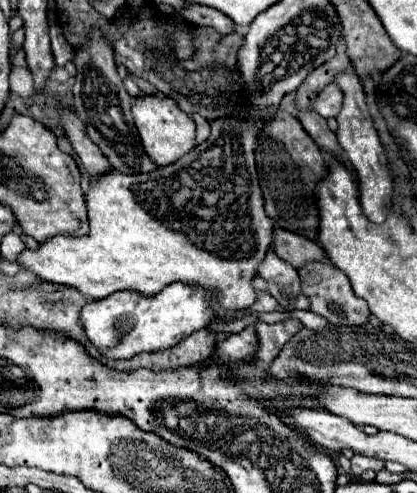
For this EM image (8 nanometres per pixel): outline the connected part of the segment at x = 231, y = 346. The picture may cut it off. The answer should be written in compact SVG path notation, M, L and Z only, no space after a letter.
M247 326L239 334L231 334L227 340L223 340L217 348L219 362L227 360L251 360L253 358L253 346L255 346L255 328Z

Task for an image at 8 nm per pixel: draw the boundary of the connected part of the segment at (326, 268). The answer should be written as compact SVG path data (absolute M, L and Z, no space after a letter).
M327 260L325 262L307 262L299 270L299 278L301 278L301 290L309 298L311 312L315 312L319 316L325 316L331 324L355 324L355 326L361 326L361 324L367 322L367 316L369 316L367 302L353 294L349 278L339 268L329 264Z

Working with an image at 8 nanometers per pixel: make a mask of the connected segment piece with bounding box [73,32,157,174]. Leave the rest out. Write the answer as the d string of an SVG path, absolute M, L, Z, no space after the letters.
M93 32L89 44L77 48L75 66L77 66L77 76L73 86L75 112L83 120L89 138L99 146L99 150L109 160L111 168L123 174L153 172L157 164L145 154L139 142L139 132L131 118L131 96L123 88L123 82L117 74L113 48L109 46L109 42L101 38L99 32Z

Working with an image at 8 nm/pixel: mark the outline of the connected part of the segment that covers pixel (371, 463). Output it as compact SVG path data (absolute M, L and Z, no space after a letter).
M355 454L353 458L351 458L351 474L353 476L359 476L359 474L363 474L365 470L375 470L375 472L379 472L379 470L383 470L383 460L379 460L379 458L365 458L365 456L359 456L359 454Z

